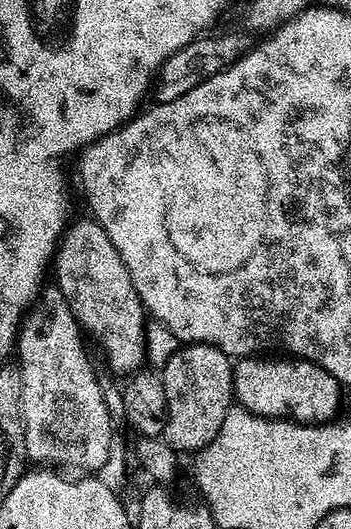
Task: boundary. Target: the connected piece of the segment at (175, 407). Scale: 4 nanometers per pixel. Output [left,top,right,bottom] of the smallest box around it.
[160,343,234,455]

